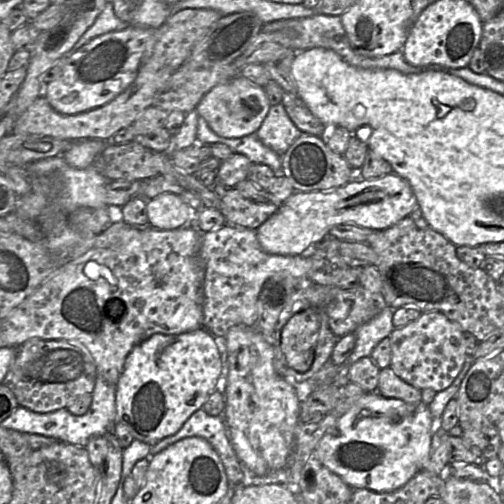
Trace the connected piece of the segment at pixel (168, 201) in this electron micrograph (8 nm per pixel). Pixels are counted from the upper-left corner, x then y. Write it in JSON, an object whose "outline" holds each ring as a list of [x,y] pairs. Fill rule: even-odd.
{"outline":[[[162,193],[146,204],[148,225],[160,230],[186,226],[194,216],[191,208],[175,193]]]}

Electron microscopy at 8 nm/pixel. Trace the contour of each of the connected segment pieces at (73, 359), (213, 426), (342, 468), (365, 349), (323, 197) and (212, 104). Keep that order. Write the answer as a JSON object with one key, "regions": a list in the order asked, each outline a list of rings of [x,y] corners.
{"regions":[[[[32,338],[19,346],[2,384],[14,394],[19,406],[47,413],[66,408],[80,395],[92,394],[96,377],[95,362],[83,345],[67,340]]],[[[202,408],[195,411],[175,434],[165,437],[152,445],[149,455],[145,459],[181,439],[193,436],[205,439],[217,452],[230,486],[241,485],[244,474],[246,475],[248,471],[241,464],[231,444],[223,414],[211,416]]],[[[377,391],[366,392],[353,406],[337,419],[335,426],[319,441],[316,451],[322,464],[340,476],[352,489],[366,488],[374,492],[392,492],[404,486],[428,459],[435,420],[423,401],[407,403],[396,398],[385,398]]],[[[386,306],[375,317],[358,327],[354,332],[355,346],[346,361],[350,366],[363,357],[369,357],[376,345],[390,336],[395,328],[392,323],[394,308]]],[[[392,172],[379,178],[348,182],[328,191],[295,191],[273,215],[258,227],[256,233],[261,247],[266,252],[279,255],[300,255],[306,253],[325,237],[331,236],[329,231],[335,225],[351,223],[373,230],[383,230],[409,216],[417,207],[418,202],[409,182]]],[[[241,76],[211,88],[199,101],[195,110],[208,126],[219,136],[239,138],[255,133],[271,107],[264,87]]]]}

